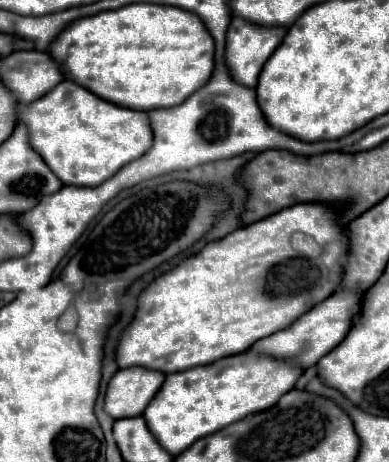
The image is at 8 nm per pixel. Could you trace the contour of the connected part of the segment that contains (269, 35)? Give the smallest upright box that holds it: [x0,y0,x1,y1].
[224,19,286,87]

